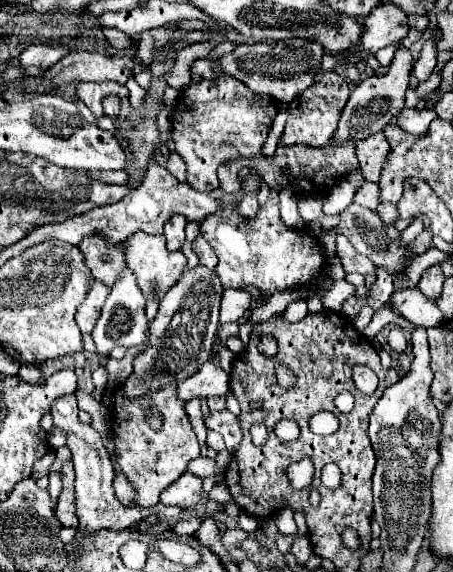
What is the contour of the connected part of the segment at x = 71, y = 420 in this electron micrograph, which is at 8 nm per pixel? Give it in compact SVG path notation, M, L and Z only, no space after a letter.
M66 394L66 396L60 396L52 402L52 418L54 418L54 426L62 428L68 436L68 448L72 450L72 462L74 462L74 470L76 470L76 516L80 520L80 526L78 526L78 534L76 534L76 540L78 538L84 538L86 534L94 534L102 528L110 528L110 530L124 530L124 528L130 528L132 524L144 520L146 516L156 514L159 520L177 519L182 509L178 506L166 506L162 503L158 503L156 506L150 509L142 508L141 506L122 506L114 494L114 488L112 488L112 480L114 480L114 466L110 462L110 456L104 448L104 442L100 438L100 432L94 430L90 424L82 424L78 420L78 404L76 404L76 396L74 394Z

